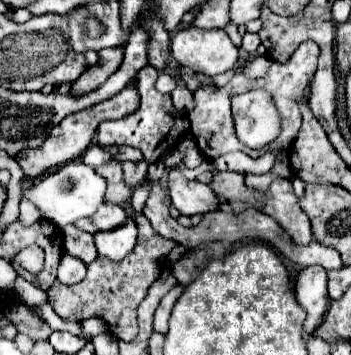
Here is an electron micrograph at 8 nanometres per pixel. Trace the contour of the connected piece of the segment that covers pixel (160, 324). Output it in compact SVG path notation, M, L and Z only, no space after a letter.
M177 284L175 288L171 288L167 292L167 296L163 296L163 300L161 300L161 304L159 304L157 312L155 312L155 318L153 318L153 330L155 332L159 332L159 334L165 334L167 332L167 320L169 320L171 308L177 302L177 298L181 296L181 292L183 292L183 286Z

